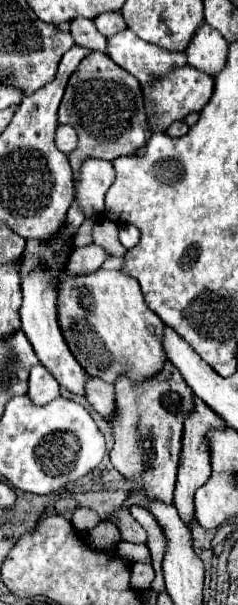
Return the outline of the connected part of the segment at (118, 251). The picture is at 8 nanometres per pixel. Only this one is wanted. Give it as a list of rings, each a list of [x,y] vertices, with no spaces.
[[[95,221],[95,225],[93,225],[93,241],[99,243],[101,247],[105,247],[111,255],[123,257],[127,251],[119,243],[117,231],[119,231],[119,225],[115,225],[113,221]]]

